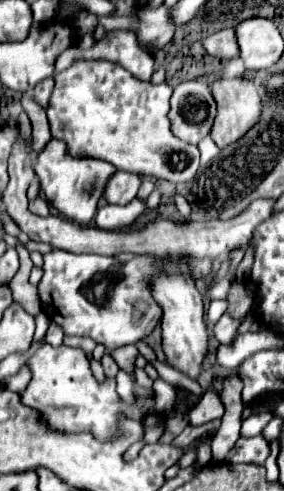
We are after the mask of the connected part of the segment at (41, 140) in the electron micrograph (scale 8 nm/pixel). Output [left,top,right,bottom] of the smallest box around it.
[22,93,51,155]

